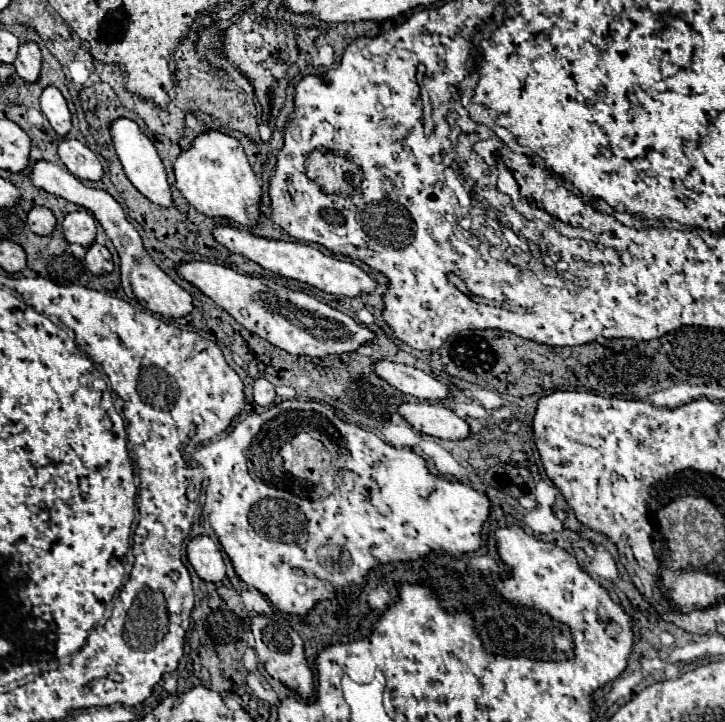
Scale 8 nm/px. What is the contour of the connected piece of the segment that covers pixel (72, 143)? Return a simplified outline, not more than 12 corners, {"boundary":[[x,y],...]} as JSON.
{"boundary":[[75,138],[61,140],[59,158],[81,180],[99,180],[103,166]]}

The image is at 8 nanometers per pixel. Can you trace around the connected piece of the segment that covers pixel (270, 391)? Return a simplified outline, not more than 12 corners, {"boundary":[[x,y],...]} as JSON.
{"boundary":[[265,378],[253,384],[253,400],[269,406],[275,400],[275,386]]}

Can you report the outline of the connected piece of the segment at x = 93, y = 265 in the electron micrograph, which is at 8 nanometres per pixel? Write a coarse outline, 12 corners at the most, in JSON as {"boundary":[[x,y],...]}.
{"boundary":[[93,242],[85,264],[93,274],[113,272],[111,252]]}

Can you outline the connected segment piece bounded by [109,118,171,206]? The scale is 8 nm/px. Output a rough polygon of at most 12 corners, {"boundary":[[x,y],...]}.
{"boundary":[[129,118],[109,126],[125,174],[143,196],[171,206],[155,144]]}

